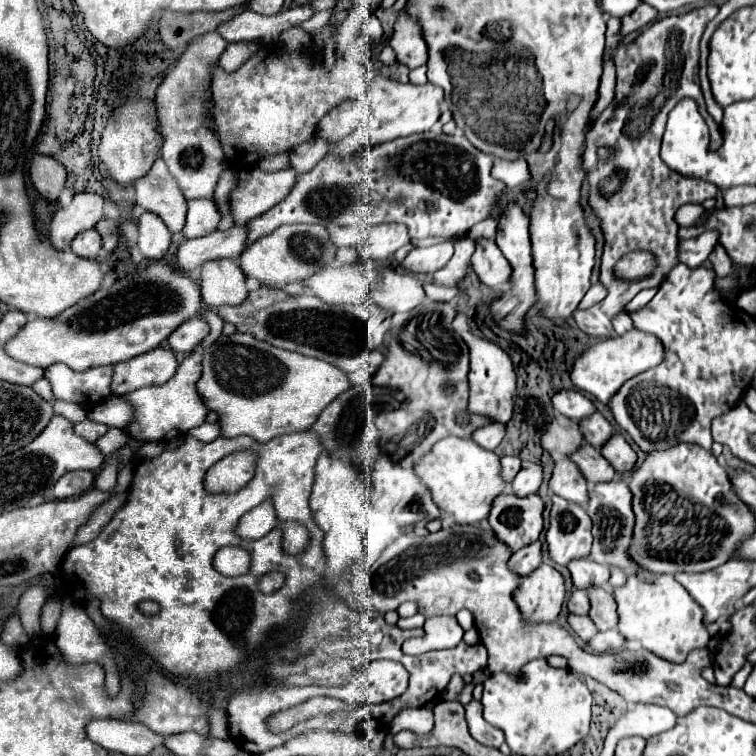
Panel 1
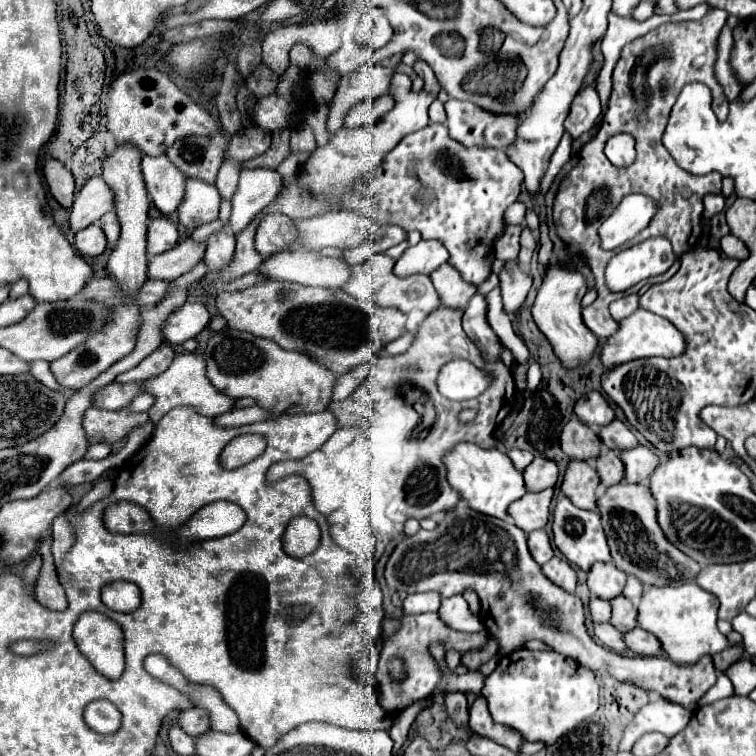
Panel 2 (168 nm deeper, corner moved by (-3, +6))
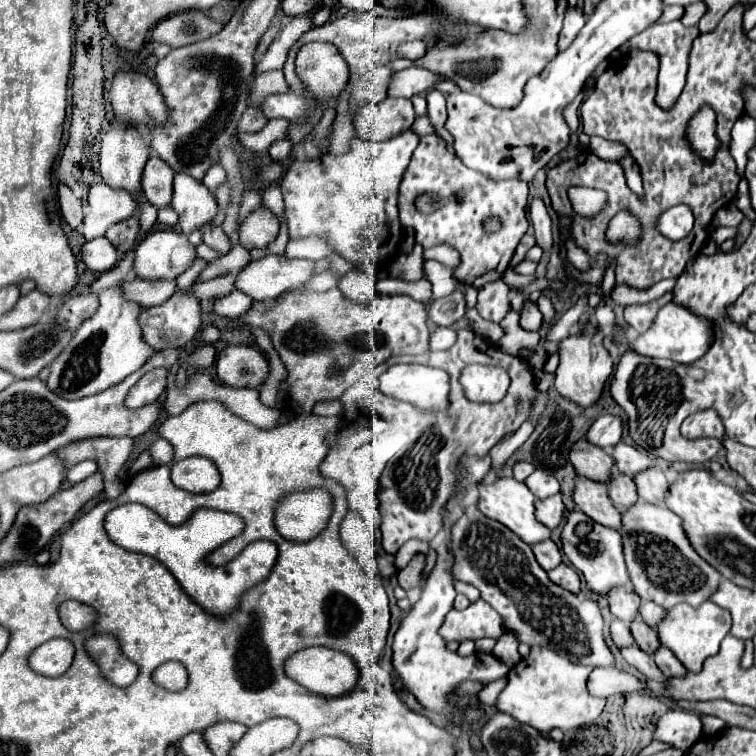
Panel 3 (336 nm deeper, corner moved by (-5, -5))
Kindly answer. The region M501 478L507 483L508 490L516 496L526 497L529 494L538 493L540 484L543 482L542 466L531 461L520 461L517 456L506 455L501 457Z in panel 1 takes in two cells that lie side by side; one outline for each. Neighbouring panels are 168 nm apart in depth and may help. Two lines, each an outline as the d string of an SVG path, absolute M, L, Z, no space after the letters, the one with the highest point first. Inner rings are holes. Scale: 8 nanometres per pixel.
M506 455L501 457L501 478L503 482L507 483L509 486L518 474L518 471L521 470L521 461L517 456Z
M521 461L521 470L518 471L508 490L516 496L526 497L529 494L538 493L543 482L542 466L531 461Z

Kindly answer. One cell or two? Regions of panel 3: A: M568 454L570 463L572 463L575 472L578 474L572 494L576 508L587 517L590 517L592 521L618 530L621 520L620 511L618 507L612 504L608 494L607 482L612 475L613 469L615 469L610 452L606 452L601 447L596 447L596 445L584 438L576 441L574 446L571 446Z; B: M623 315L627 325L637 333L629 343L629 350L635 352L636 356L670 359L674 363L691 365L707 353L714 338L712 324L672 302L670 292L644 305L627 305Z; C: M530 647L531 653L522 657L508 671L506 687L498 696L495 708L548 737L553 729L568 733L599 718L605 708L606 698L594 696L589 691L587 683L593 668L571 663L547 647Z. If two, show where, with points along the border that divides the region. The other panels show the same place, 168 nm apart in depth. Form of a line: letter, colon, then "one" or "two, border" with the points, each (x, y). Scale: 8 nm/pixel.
A: two, border (578, 476), (586, 476), (606, 483)
B: two, border (671, 302), (663, 305), (655, 313), (647, 328), (637, 334)
C: one

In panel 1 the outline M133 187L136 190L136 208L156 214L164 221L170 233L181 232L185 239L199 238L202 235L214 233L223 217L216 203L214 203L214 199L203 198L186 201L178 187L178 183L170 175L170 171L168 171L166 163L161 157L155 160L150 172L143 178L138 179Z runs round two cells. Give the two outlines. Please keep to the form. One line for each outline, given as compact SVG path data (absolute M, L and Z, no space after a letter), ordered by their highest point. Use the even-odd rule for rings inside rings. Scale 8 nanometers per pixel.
M161 157L155 160L150 172L138 179L133 187L136 190L135 205L138 210L156 214L172 234L183 231L187 201Z
M214 199L188 200L186 225L181 233L185 239L199 238L202 235L214 233L222 217Z

